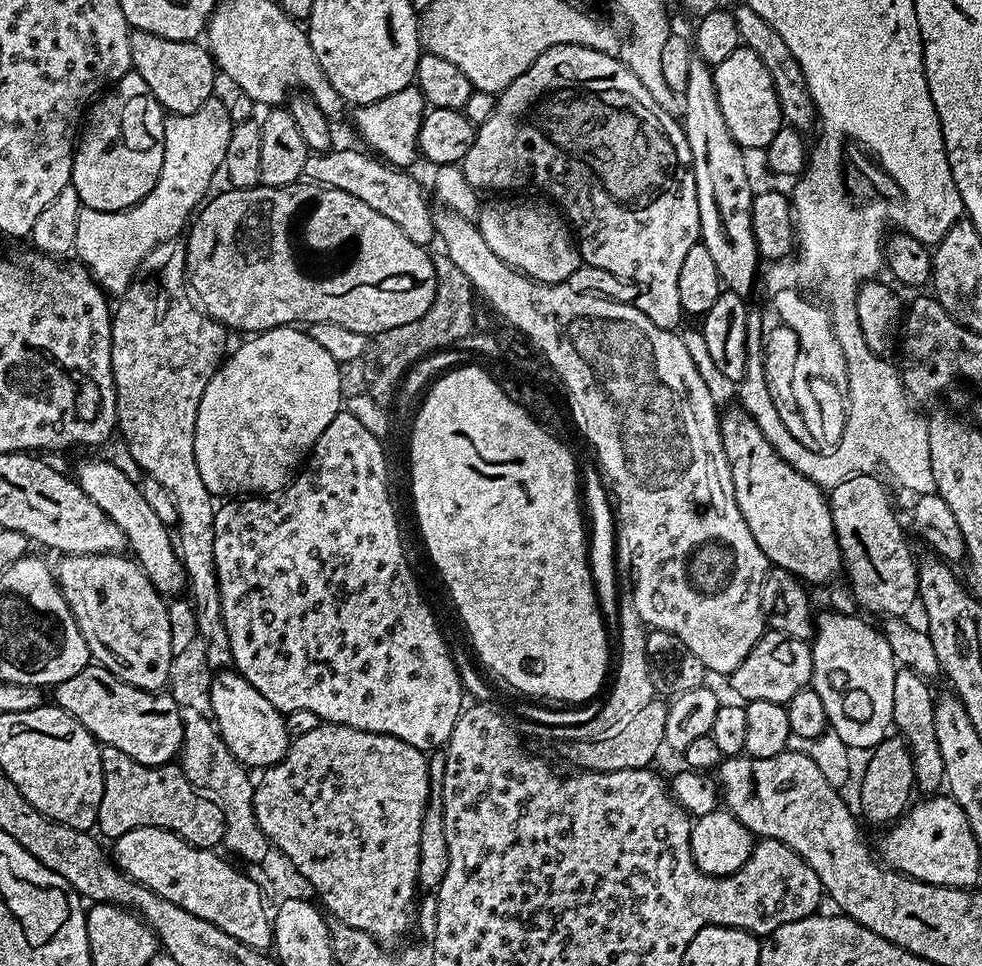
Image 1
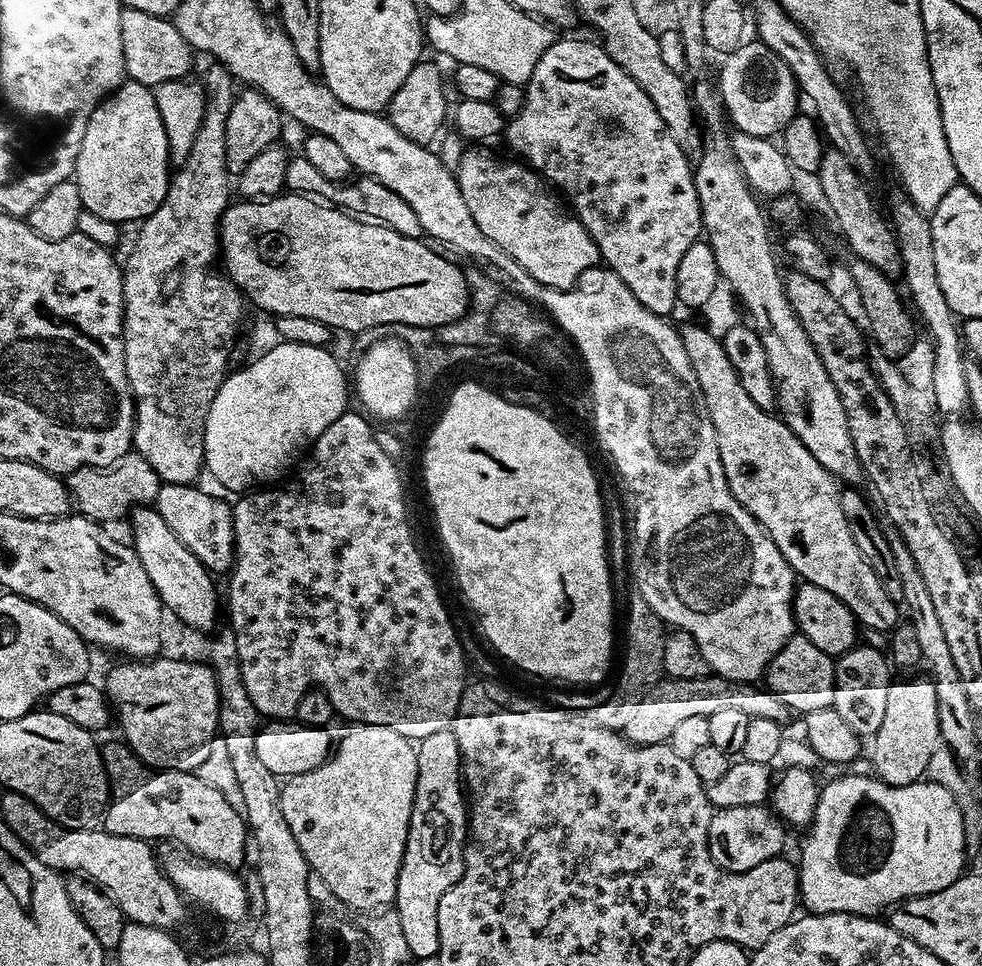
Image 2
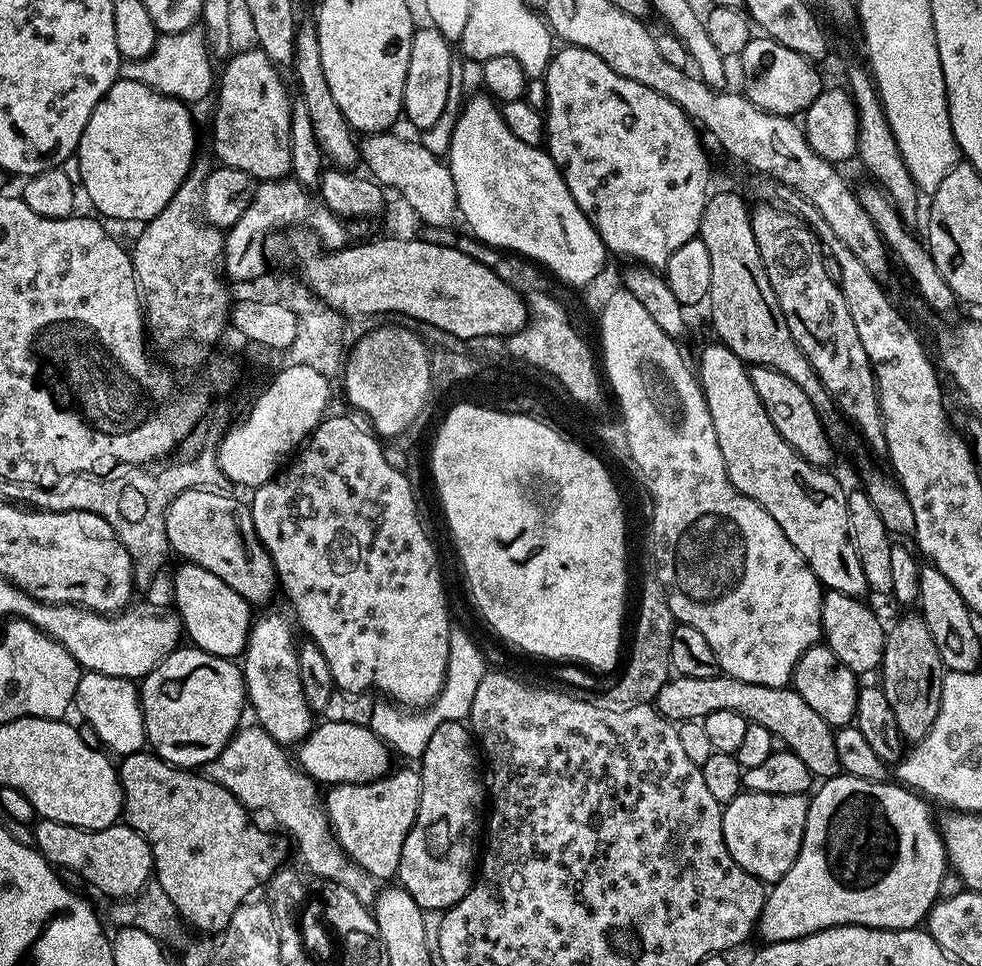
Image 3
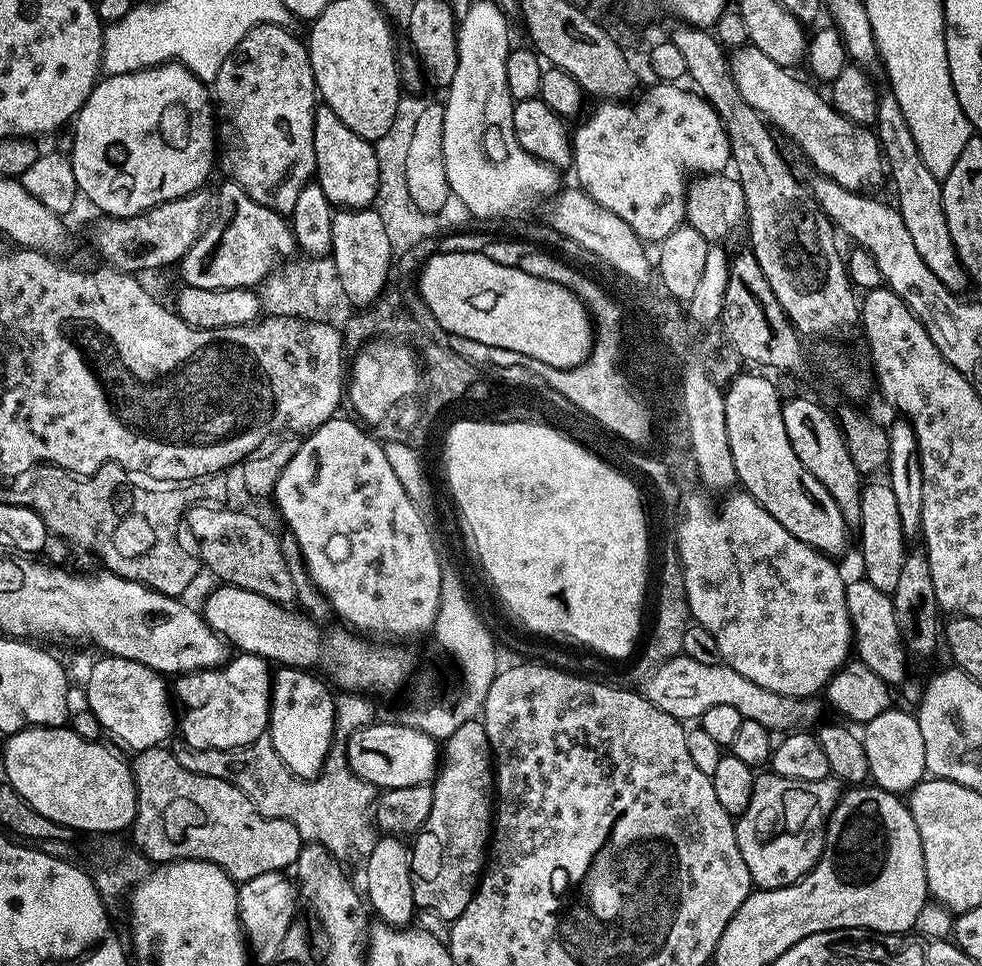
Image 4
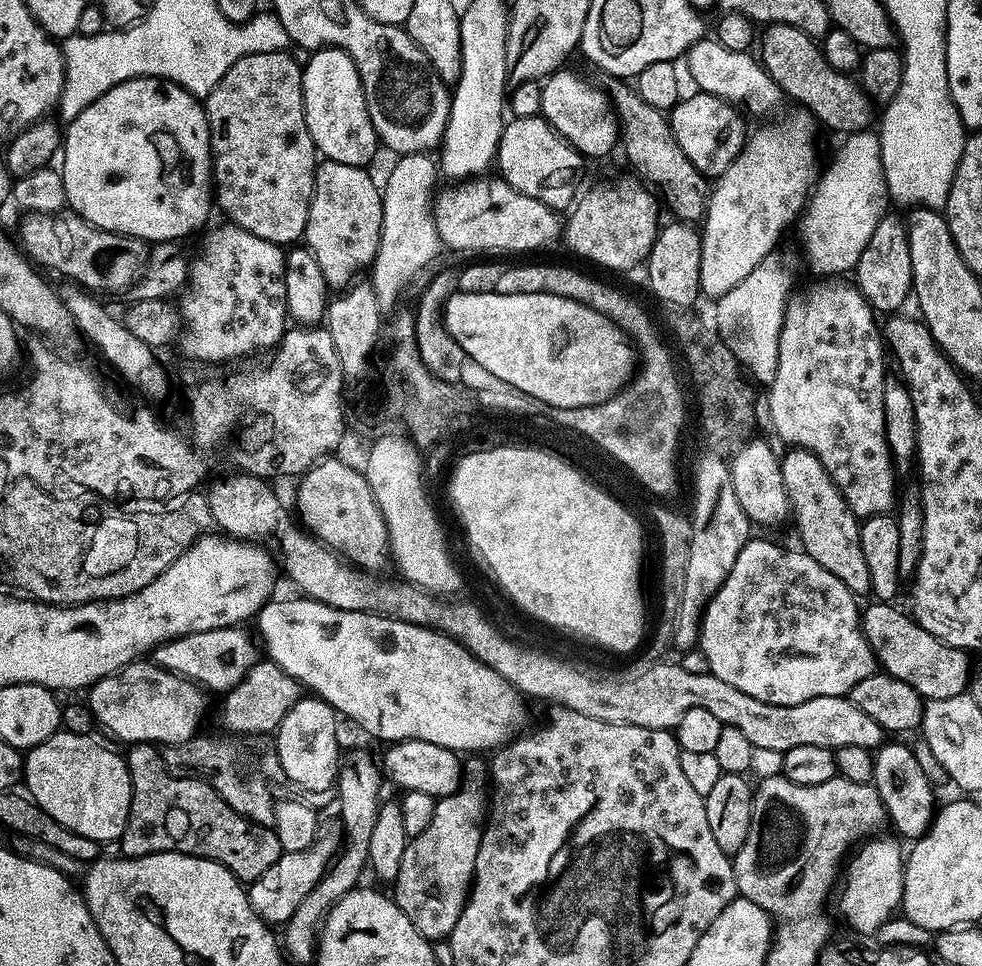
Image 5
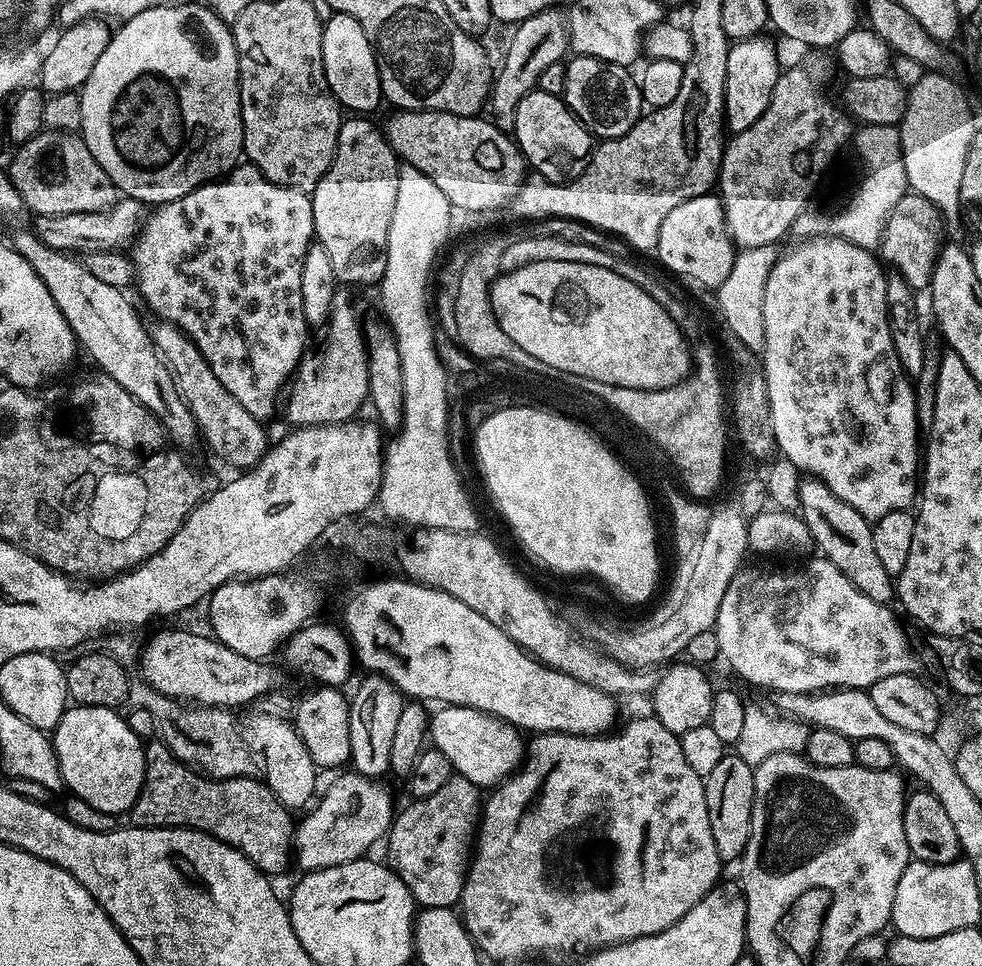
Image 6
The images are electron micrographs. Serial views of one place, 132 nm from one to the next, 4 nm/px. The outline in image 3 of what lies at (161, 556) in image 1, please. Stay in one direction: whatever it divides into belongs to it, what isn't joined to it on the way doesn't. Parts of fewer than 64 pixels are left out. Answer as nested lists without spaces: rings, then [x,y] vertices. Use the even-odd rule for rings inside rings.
[[[187,562],[181,563],[179,566],[181,568],[175,570],[173,575],[174,611],[180,617],[180,623],[187,639],[189,636],[192,639],[189,641],[195,647],[215,656],[239,657],[248,644],[248,632],[252,629],[254,619],[254,612],[248,601],[242,598],[242,594],[230,590],[230,586],[226,586],[226,582],[222,582],[222,578],[214,578],[214,574],[210,574],[210,570],[202,570],[202,566]]]

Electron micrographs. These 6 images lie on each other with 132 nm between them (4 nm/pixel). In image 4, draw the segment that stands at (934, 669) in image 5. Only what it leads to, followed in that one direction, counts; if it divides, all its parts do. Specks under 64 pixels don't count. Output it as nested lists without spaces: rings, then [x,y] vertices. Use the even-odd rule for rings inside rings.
[[[863,578],[851,579],[845,585],[844,594],[852,624],[854,652],[858,654],[859,663],[873,670],[885,683],[895,686],[906,674],[908,656],[898,636],[891,597]]]

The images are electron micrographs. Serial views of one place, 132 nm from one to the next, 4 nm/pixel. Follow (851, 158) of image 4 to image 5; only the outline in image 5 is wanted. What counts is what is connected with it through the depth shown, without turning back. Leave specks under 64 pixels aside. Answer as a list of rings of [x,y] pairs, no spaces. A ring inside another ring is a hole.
[[[701,38],[688,49],[688,72],[692,75],[695,87],[712,96],[720,96],[729,102],[741,102],[752,112],[764,112],[782,99],[782,91],[772,76],[751,51],[739,52],[722,46],[715,38]]]

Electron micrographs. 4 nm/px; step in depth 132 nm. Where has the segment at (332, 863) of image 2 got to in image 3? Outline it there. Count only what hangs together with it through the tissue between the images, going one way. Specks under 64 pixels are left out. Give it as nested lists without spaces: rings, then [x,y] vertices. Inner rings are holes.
[[[397,767],[389,771],[388,775],[371,780],[365,784],[338,784],[329,787],[326,792],[326,811],[328,823],[332,826],[332,834],[337,844],[355,864],[362,866],[377,881],[388,882],[397,875],[400,870],[402,858],[402,846],[410,834],[410,830],[416,821],[418,814],[418,802],[420,801],[420,774],[419,771]]]

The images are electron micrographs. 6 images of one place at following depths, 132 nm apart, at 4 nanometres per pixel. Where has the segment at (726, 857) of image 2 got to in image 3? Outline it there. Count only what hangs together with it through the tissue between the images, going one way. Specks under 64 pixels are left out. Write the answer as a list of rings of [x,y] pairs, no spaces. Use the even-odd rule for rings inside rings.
[[[742,790],[729,804],[723,805],[722,811],[722,838],[726,842],[726,850],[742,866],[742,870],[749,872],[754,878],[758,878],[765,885],[771,886],[777,880],[781,880],[794,866],[794,862],[800,853],[800,847],[804,841],[804,831],[806,830],[806,814],[808,813],[809,797],[798,794],[758,794]]]

